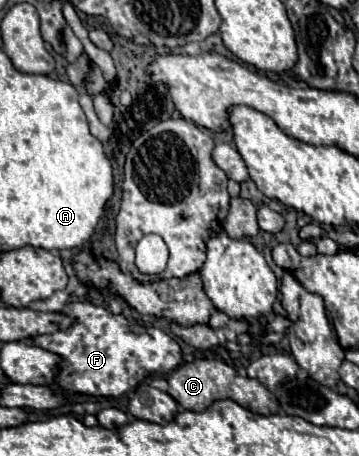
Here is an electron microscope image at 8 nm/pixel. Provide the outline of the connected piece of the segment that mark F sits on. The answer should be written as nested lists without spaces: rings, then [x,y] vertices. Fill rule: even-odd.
[[[68,303],[62,313],[74,317],[76,323],[66,331],[58,331],[58,343],[54,343],[50,335],[38,335],[32,339],[32,343],[46,349],[46,351],[52,351],[52,353],[58,353],[60,357],[64,357],[64,361],[60,363],[60,373],[56,377],[56,383],[66,393],[84,393],[84,395],[96,395],[96,397],[98,395],[120,397],[128,389],[132,391],[142,379],[146,379],[150,375],[154,375],[154,377],[168,375],[170,371],[174,371],[182,363],[182,351],[180,351],[178,343],[156,327],[154,327],[154,337],[152,337],[146,331],[146,327],[136,325],[136,323],[128,323],[128,319],[124,315],[114,315],[106,307],[98,307],[92,303]]]

